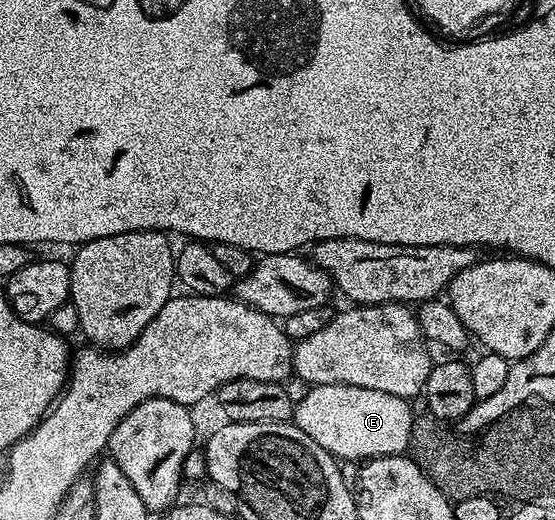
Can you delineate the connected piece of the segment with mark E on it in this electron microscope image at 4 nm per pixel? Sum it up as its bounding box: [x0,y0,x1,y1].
[293,384,411,462]

